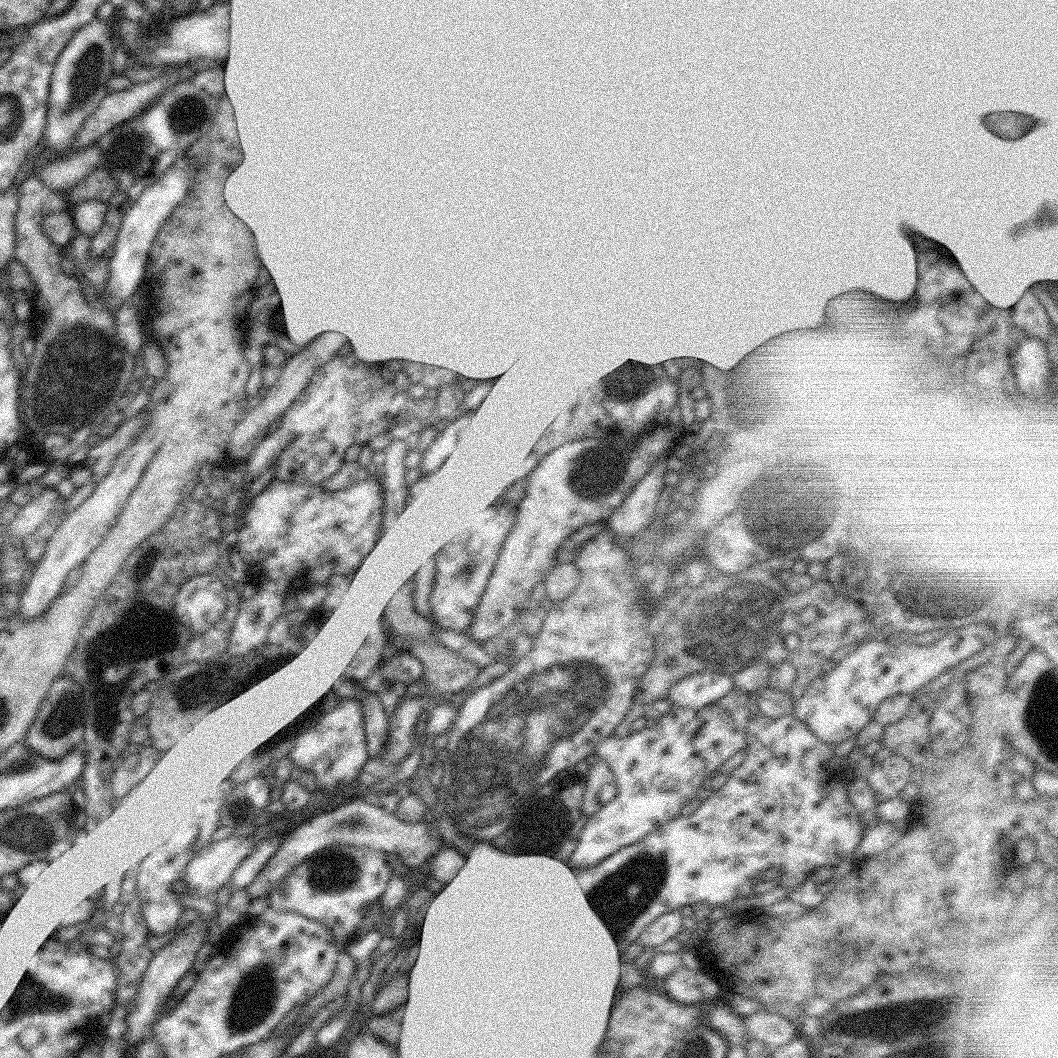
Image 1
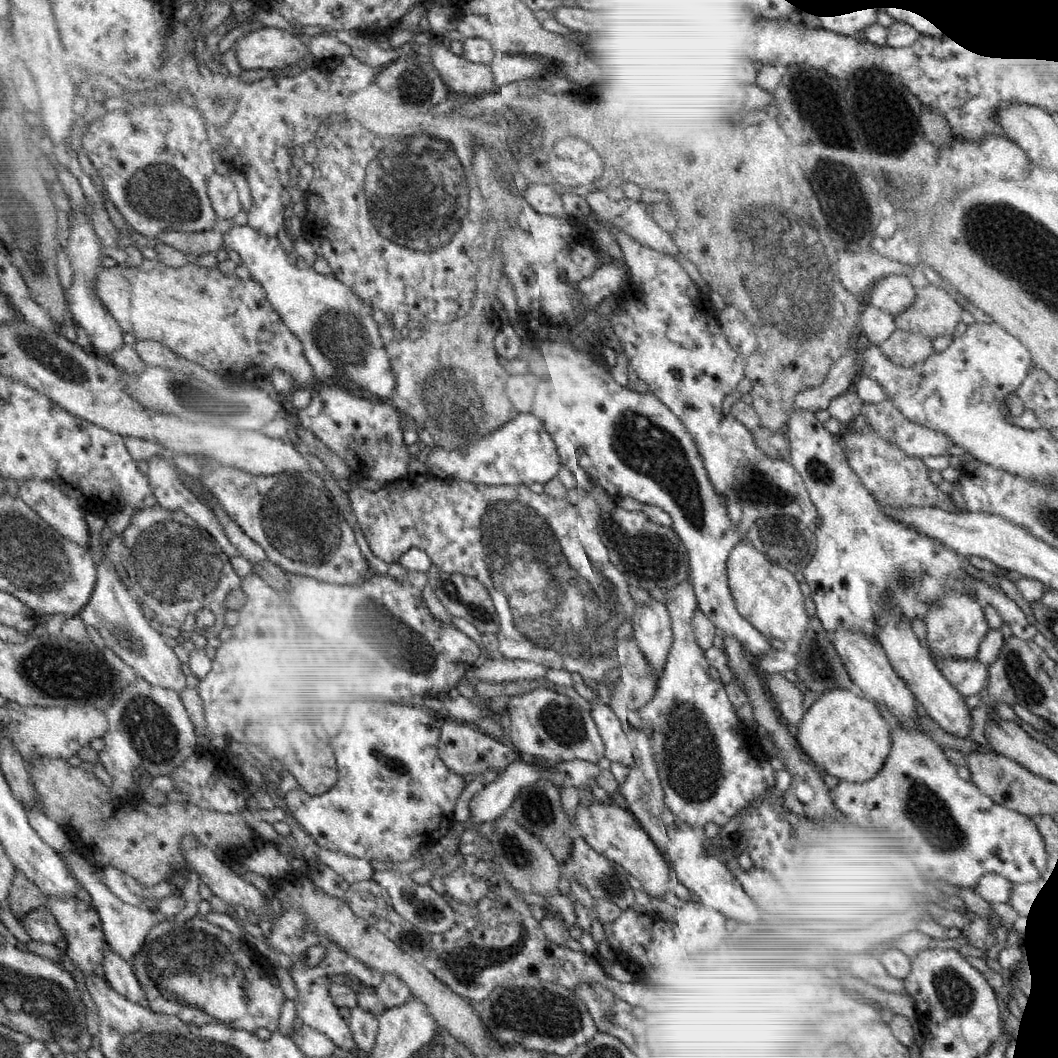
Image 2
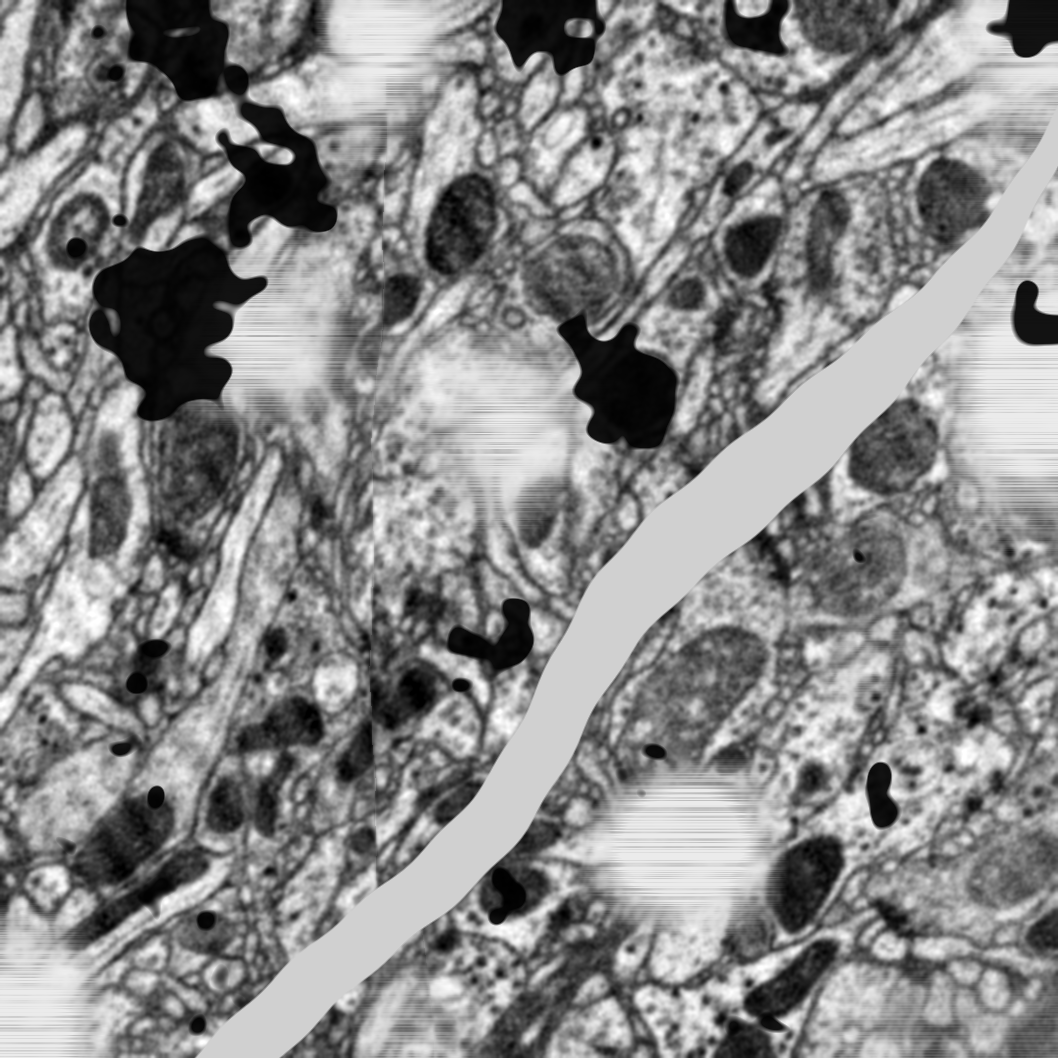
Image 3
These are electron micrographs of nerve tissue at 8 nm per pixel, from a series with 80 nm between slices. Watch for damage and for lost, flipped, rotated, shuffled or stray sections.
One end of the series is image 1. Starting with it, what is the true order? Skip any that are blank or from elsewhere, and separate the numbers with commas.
1, 3, 2

